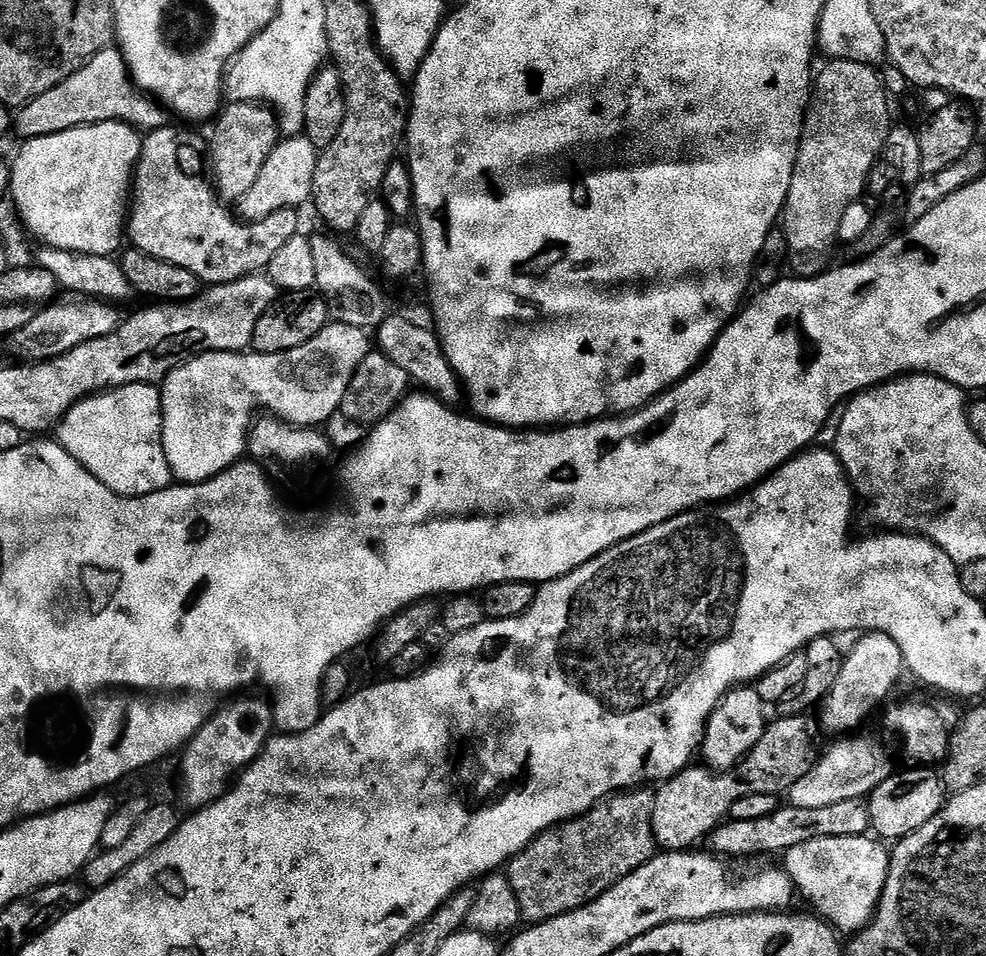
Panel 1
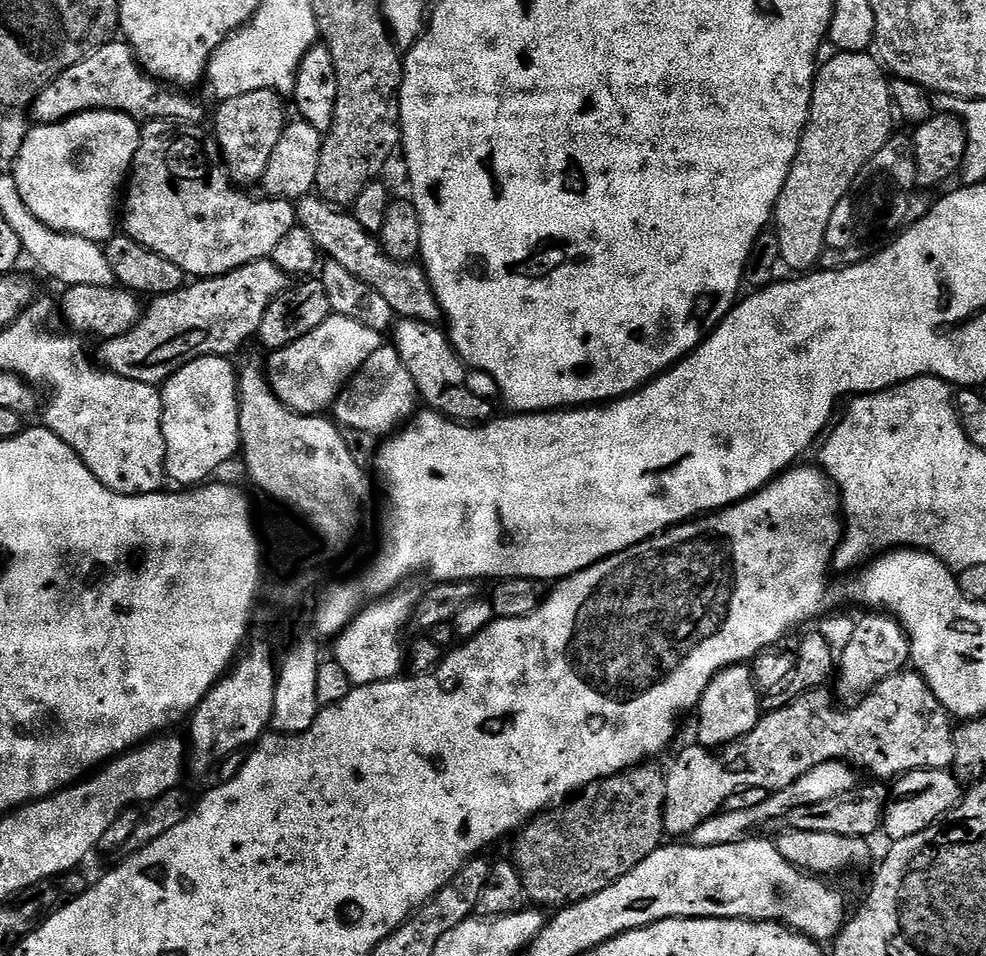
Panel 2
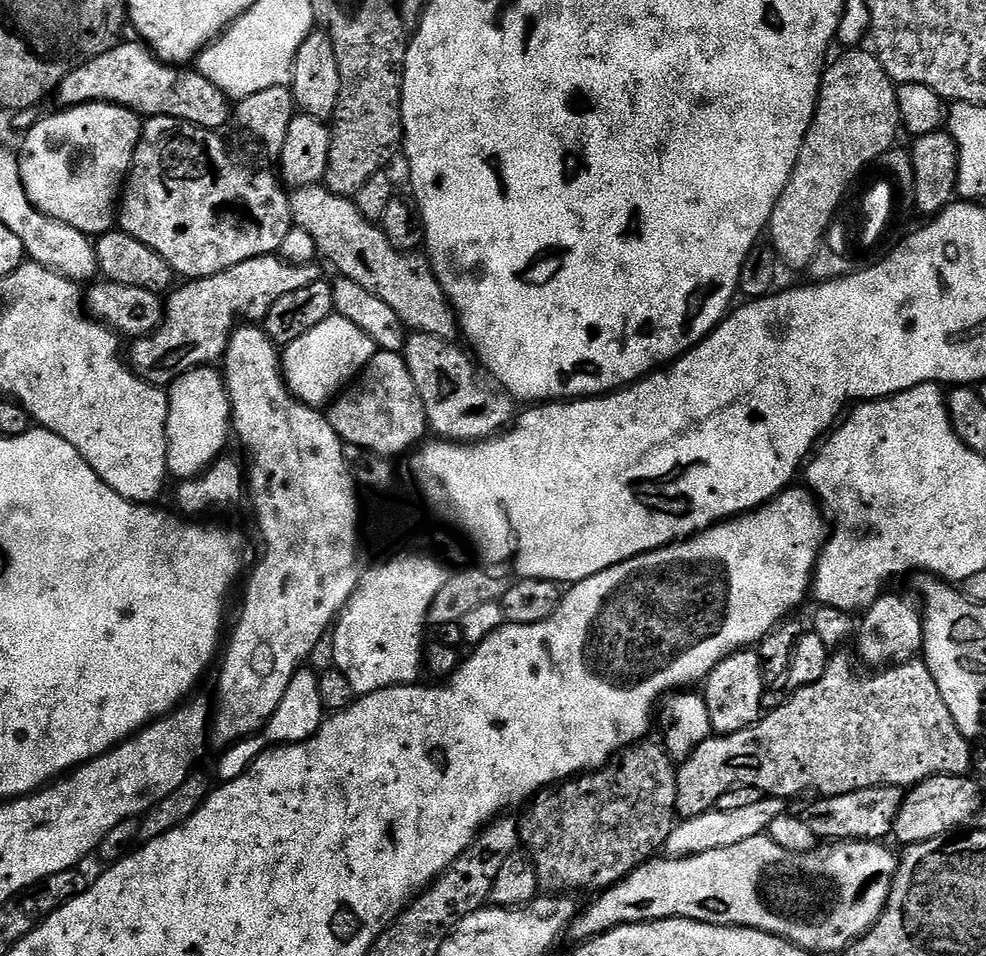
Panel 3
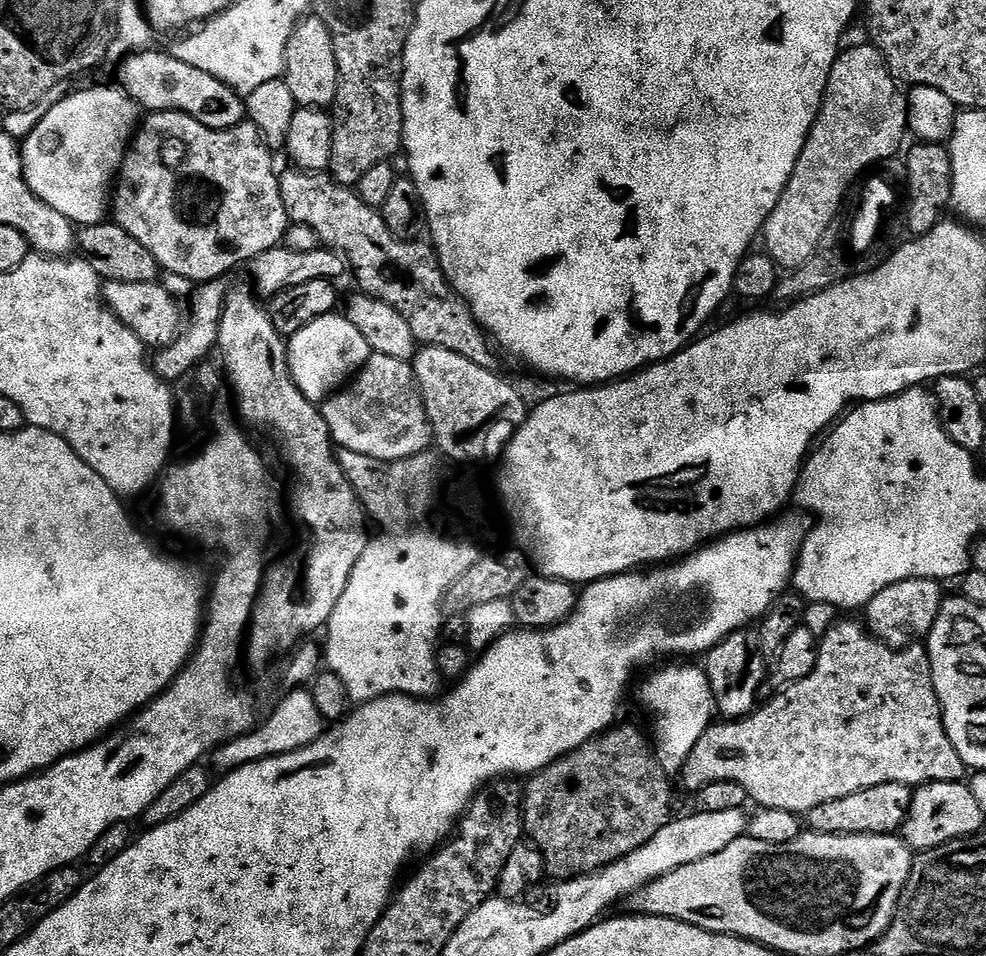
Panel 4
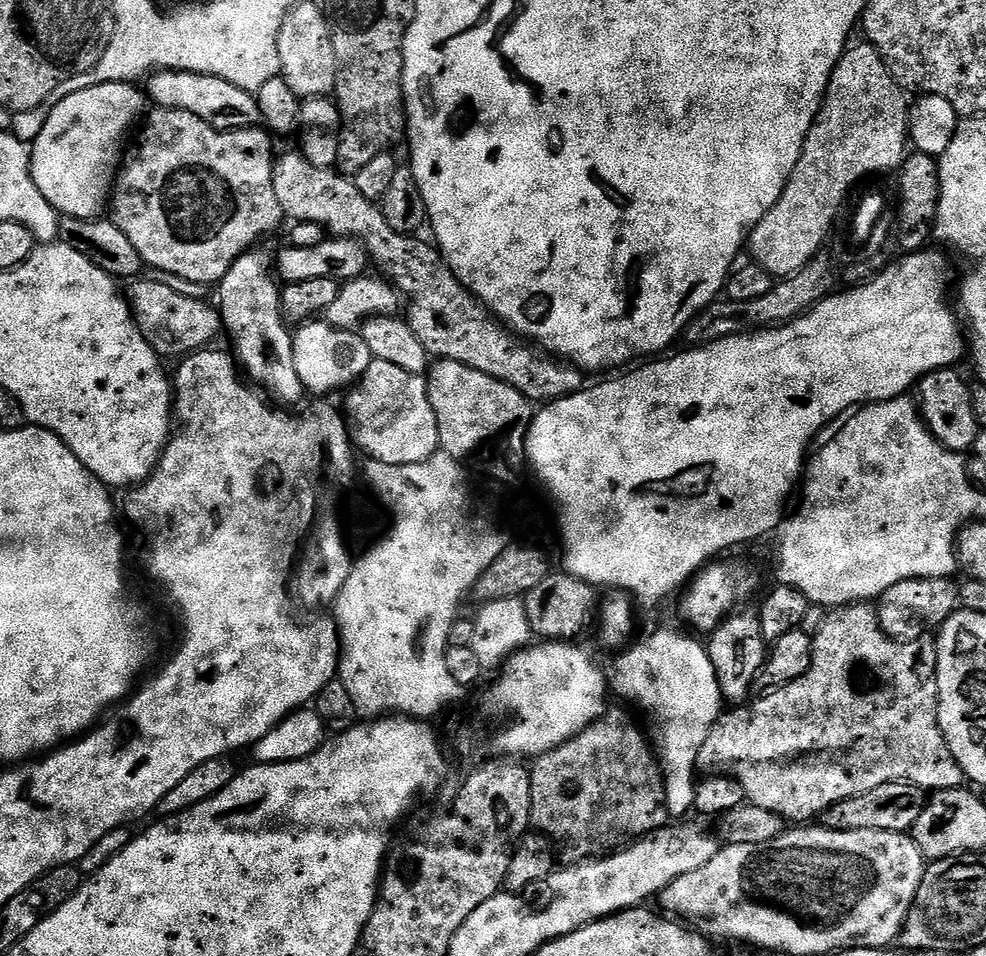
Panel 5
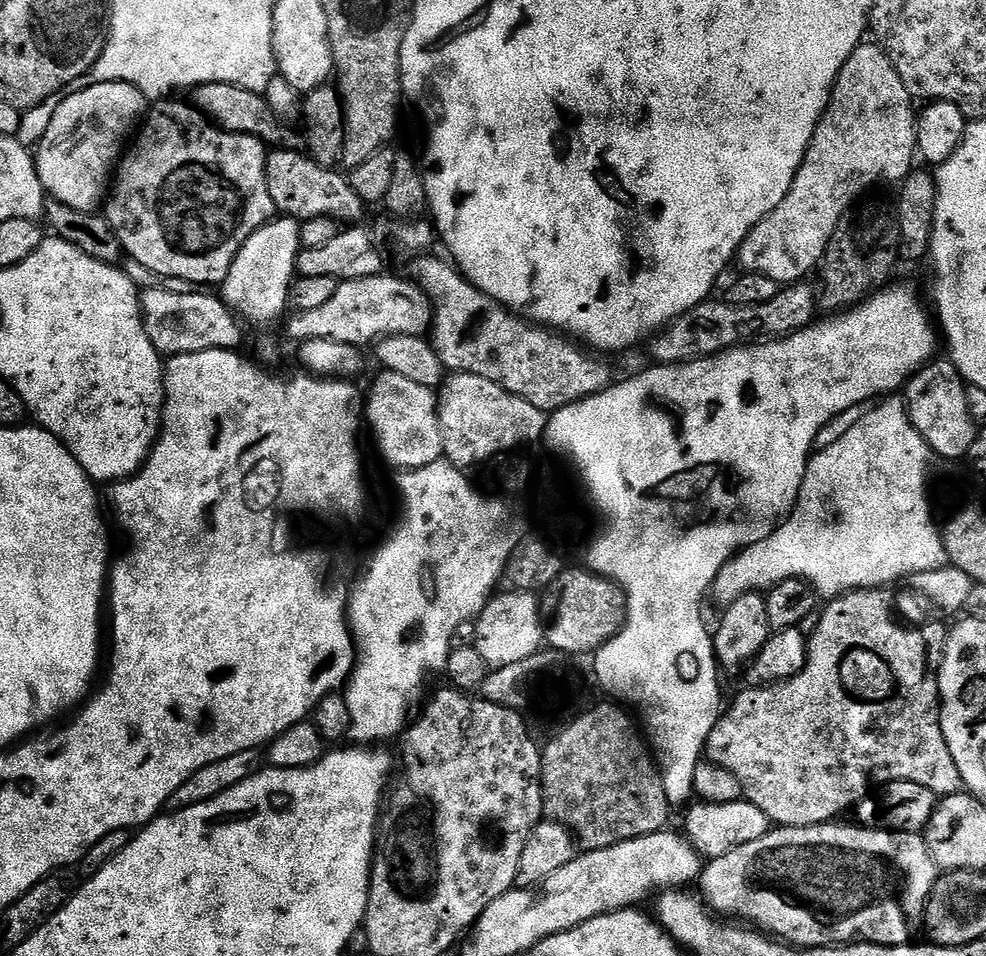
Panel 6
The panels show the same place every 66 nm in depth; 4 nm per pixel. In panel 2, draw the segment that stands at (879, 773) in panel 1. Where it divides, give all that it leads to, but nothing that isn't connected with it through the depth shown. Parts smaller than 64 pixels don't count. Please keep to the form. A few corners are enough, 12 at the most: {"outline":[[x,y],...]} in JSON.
{"outline":[[842,760],[816,766],[771,793],[754,810],[721,811],[690,837],[726,846],[751,828],[779,821],[858,787],[857,769]]}

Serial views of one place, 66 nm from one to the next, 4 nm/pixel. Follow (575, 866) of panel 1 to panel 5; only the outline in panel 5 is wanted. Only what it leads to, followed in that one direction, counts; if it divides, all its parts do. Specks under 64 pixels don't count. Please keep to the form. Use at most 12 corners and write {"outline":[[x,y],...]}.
{"outline":[[620,708],[535,757],[531,827],[565,865],[669,823]]}

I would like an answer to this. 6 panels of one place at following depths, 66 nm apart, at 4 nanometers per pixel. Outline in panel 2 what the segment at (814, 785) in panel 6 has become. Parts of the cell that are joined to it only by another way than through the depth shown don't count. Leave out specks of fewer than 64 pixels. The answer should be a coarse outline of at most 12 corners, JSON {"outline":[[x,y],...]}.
{"outline":[[905,670],[827,687],[666,772],[664,831],[845,761],[880,782],[956,763],[953,717]]}

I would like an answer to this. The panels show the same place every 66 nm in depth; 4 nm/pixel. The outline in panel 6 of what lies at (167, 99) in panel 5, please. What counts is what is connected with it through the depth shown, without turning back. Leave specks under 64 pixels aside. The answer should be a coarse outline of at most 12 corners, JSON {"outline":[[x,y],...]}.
{"outline":[[226,82],[202,84],[190,100],[225,132],[301,151],[261,93]]}

